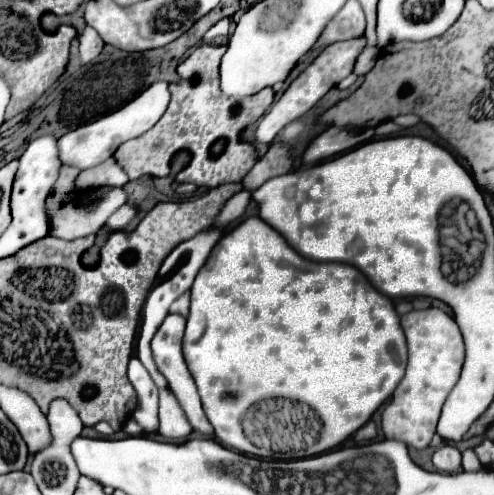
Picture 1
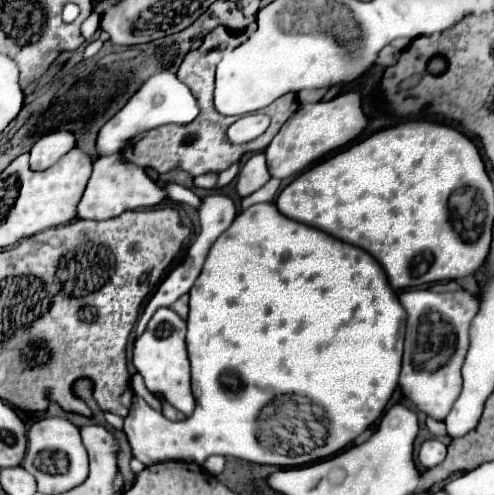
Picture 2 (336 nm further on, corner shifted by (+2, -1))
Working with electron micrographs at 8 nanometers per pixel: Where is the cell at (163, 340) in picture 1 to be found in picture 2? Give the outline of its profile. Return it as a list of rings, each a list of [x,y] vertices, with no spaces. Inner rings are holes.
[[[160,308],[148,322],[144,334],[134,342],[132,364],[142,374],[152,394],[162,394],[174,408],[190,416],[194,412],[194,396],[190,392],[190,362],[186,354],[186,322],[170,308]]]

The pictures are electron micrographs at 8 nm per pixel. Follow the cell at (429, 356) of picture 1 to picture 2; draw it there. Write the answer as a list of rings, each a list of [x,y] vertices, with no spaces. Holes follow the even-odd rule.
[[[406,290],[400,304],[408,312],[400,390],[416,410],[434,420],[444,420],[462,392],[462,364],[468,350],[468,326],[478,312],[478,296],[458,290],[436,294],[430,290]]]

